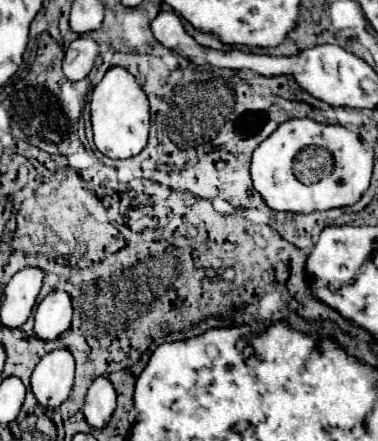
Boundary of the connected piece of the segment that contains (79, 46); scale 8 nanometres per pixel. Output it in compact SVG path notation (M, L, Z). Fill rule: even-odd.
M78 37L66 49L64 75L70 81L84 79L92 71L96 55L98 55L98 43L94 39L90 39L90 37Z

